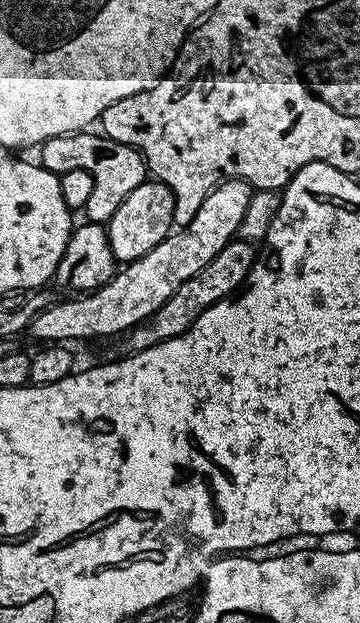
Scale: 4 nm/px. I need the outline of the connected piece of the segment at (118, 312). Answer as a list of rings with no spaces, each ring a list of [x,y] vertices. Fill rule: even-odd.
[[[223,179],[218,186],[210,190],[208,197],[204,197],[204,205],[200,205],[196,217],[192,217],[186,227],[178,227],[167,235],[166,239],[160,241],[160,245],[156,245],[156,249],[149,251],[143,259],[125,264],[109,283],[98,290],[82,293],[77,297],[66,297],[70,299],[64,300],[63,303],[51,302],[30,322],[28,335],[39,339],[39,344],[42,345],[66,345],[71,342],[69,339],[98,339],[101,335],[118,334],[121,336],[129,332],[130,328],[147,322],[150,316],[156,313],[156,309],[160,309],[160,305],[164,305],[164,301],[168,301],[168,297],[172,297],[172,293],[176,293],[176,289],[180,289],[180,285],[188,281],[188,277],[196,277],[196,273],[200,273],[200,269],[204,269],[204,265],[208,265],[208,261],[212,261],[216,253],[220,253],[220,249],[224,249],[224,245],[228,245],[231,239],[237,236],[251,194],[250,184],[243,179]]]

